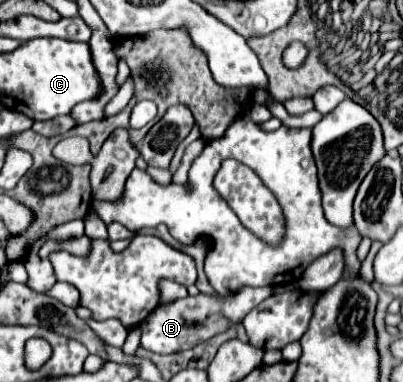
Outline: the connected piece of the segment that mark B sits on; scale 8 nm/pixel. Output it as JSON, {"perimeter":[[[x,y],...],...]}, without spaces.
{"perimeter":[[[245,287],[231,297],[217,299],[217,297],[199,293],[197,297],[187,295],[185,299],[175,299],[173,303],[163,303],[163,305],[155,307],[155,311],[151,311],[149,317],[143,319],[143,327],[141,327],[143,347],[147,351],[161,353],[161,355],[191,349],[195,345],[211,339],[213,335],[225,331],[229,327],[229,323],[241,321],[253,307],[257,307],[269,295],[271,295],[271,287],[261,287],[261,289]]]}

